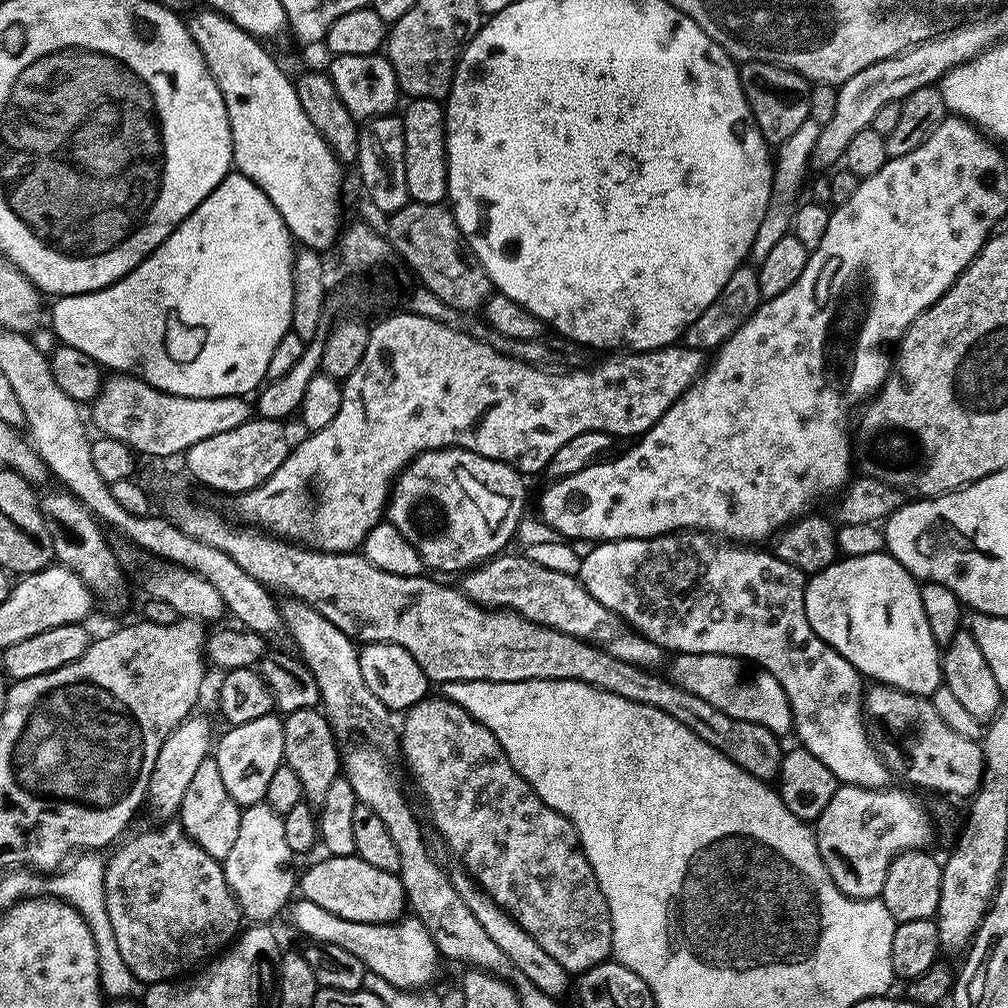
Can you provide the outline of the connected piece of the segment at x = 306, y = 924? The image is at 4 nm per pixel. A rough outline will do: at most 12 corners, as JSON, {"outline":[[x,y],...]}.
{"outline":[[303,898],[309,941],[342,946],[394,987],[427,989],[442,964],[426,926],[350,922]]}

